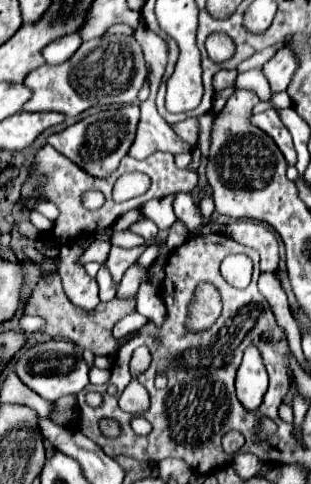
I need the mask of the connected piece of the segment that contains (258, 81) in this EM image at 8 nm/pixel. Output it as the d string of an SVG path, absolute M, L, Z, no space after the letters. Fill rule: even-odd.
M255 67L251 71L241 73L235 81L235 89L251 89L259 95L261 101L271 101L271 89L269 89L269 83L265 81L263 67Z

